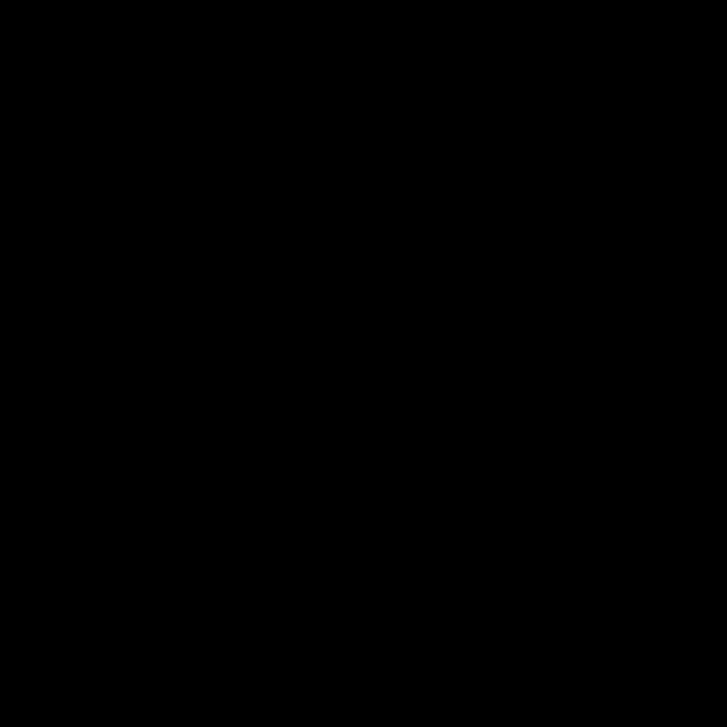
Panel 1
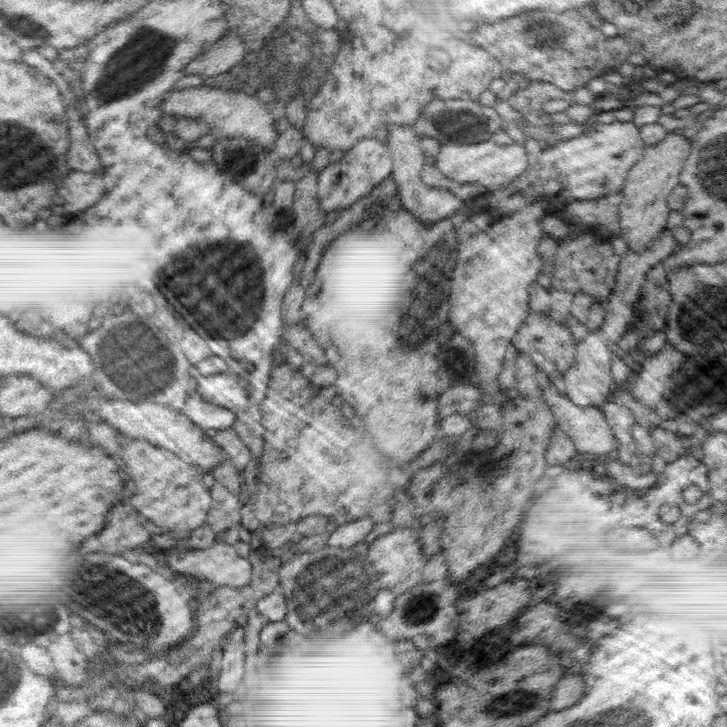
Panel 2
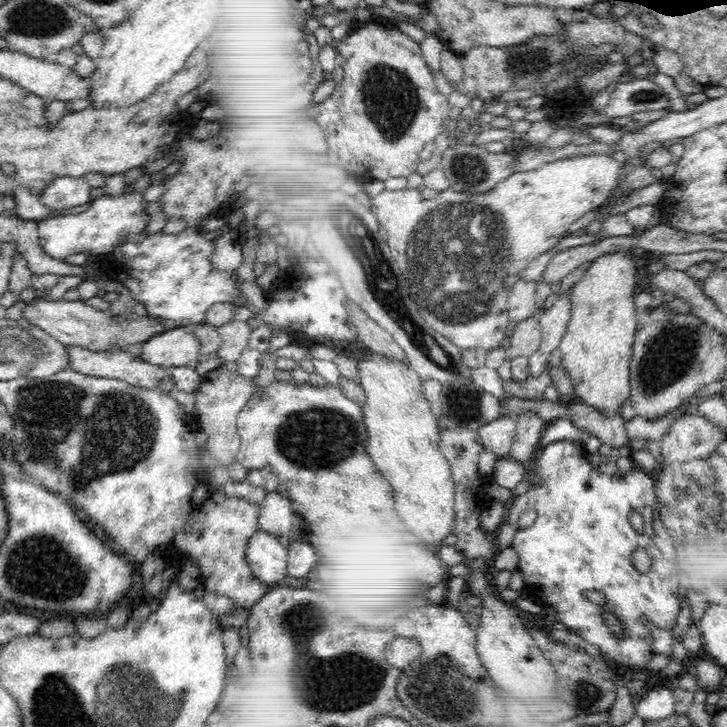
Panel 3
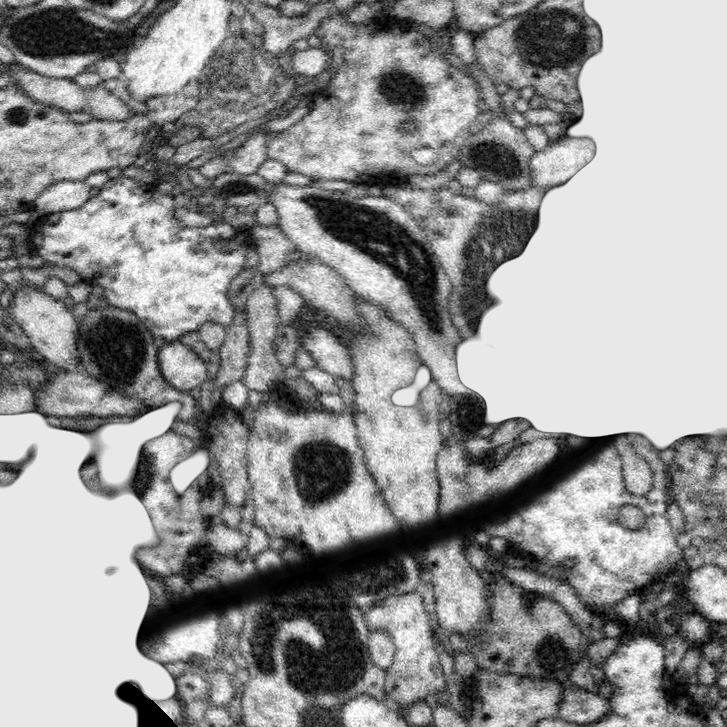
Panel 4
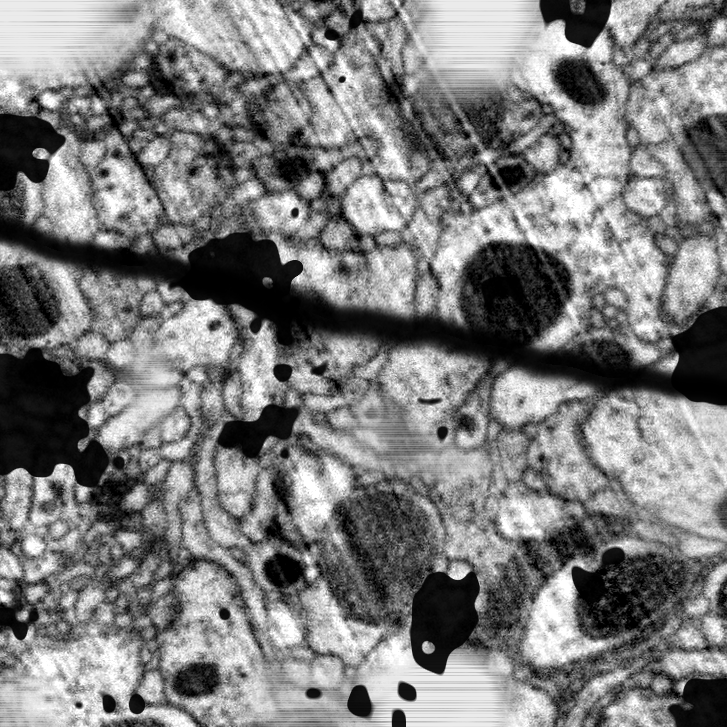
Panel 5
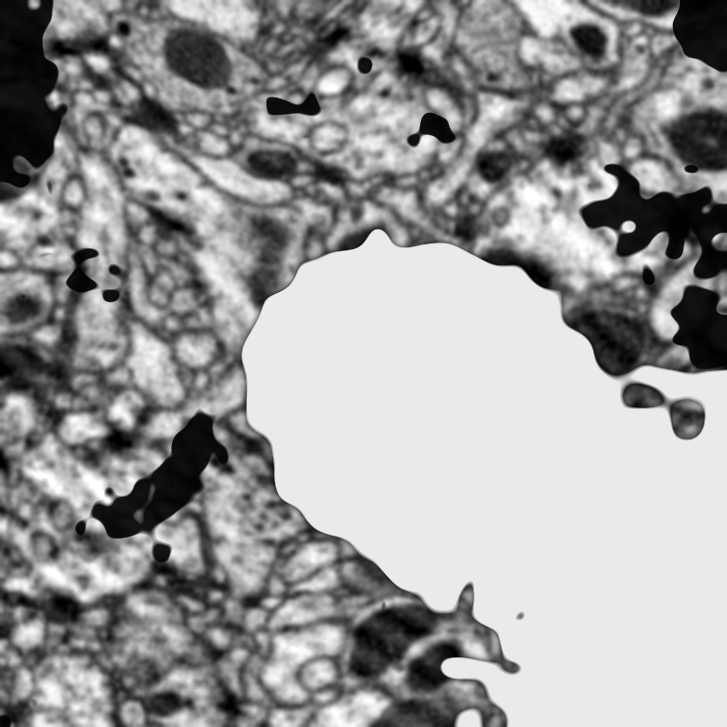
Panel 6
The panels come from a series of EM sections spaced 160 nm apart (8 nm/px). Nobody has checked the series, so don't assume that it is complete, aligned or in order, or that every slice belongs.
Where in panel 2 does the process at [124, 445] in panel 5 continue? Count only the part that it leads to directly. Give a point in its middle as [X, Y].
[587, 427]

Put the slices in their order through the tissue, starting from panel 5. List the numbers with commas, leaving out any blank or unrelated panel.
5, 2, 6, 4, 3

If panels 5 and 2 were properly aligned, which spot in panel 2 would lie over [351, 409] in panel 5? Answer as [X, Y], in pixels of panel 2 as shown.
[387, 460]

